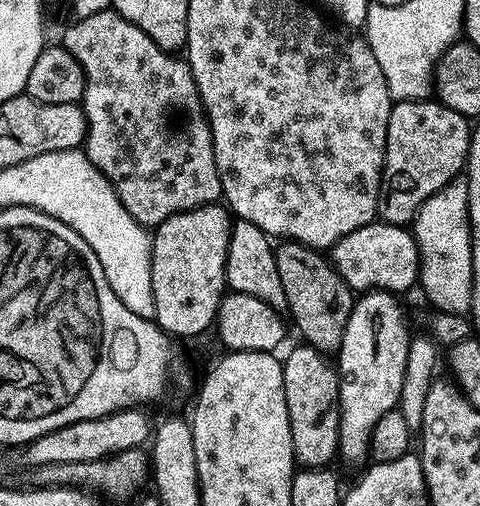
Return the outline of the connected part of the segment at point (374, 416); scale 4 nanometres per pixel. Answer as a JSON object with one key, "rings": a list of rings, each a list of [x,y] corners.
{"rings":[[[368,291],[355,301],[349,321],[345,325],[345,337],[337,352],[339,373],[339,455],[347,459],[367,459],[371,434],[385,413],[396,410],[405,379],[406,359],[409,357],[413,331],[407,328],[407,315],[399,304],[400,296],[389,291]]]}

